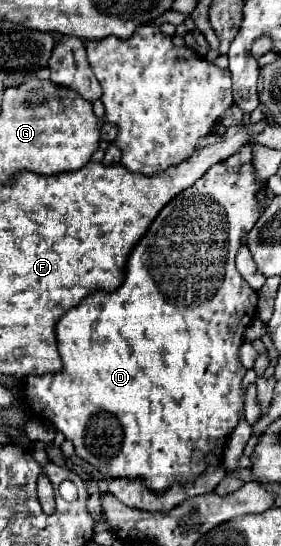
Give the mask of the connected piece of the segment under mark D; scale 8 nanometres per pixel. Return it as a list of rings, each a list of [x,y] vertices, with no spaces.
[[[245,146],[231,158],[227,158],[221,164],[211,166],[203,178],[199,178],[191,188],[183,190],[179,196],[175,196],[151,222],[143,238],[133,246],[125,270],[123,270],[123,282],[113,292],[95,290],[95,294],[89,294],[77,304],[75,308],[67,310],[59,322],[57,322],[57,346],[59,356],[63,362],[63,370],[59,374],[43,374],[43,376],[27,376],[21,386],[25,394],[27,406],[53,422],[53,426],[63,432],[65,440],[73,442],[75,454],[83,460],[87,460],[93,468],[97,468],[105,478],[119,478],[119,476],[137,476],[143,478],[143,482],[153,492],[163,492],[173,482],[189,482],[197,474],[201,474],[207,466],[219,464],[223,458],[225,438],[235,430],[239,416],[243,414],[243,392],[241,392],[241,378],[245,376],[245,368],[239,362],[237,350],[243,342],[243,332],[253,320],[253,314],[257,312],[257,292],[239,276],[235,268],[235,254],[241,244],[241,236],[251,230],[253,222],[259,220],[261,208],[257,206],[255,194],[265,182],[259,182],[253,174],[251,164],[251,146]]]

